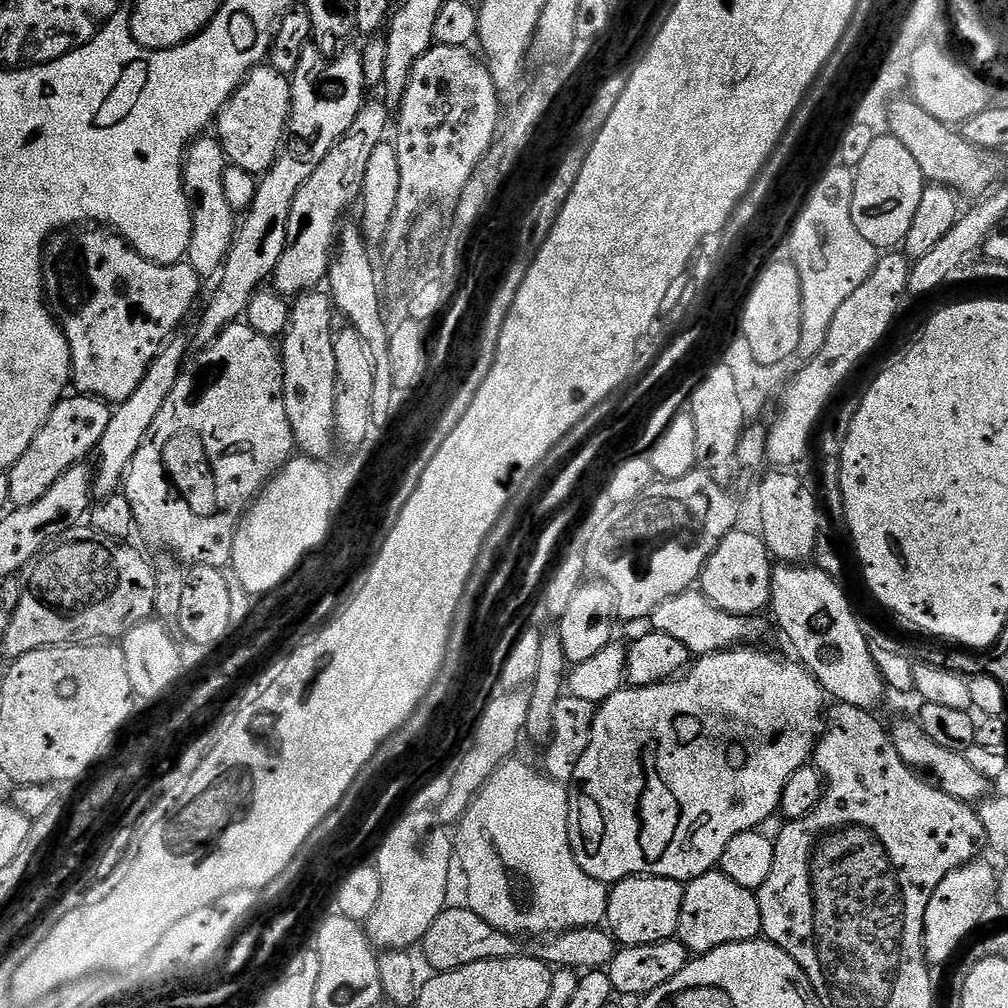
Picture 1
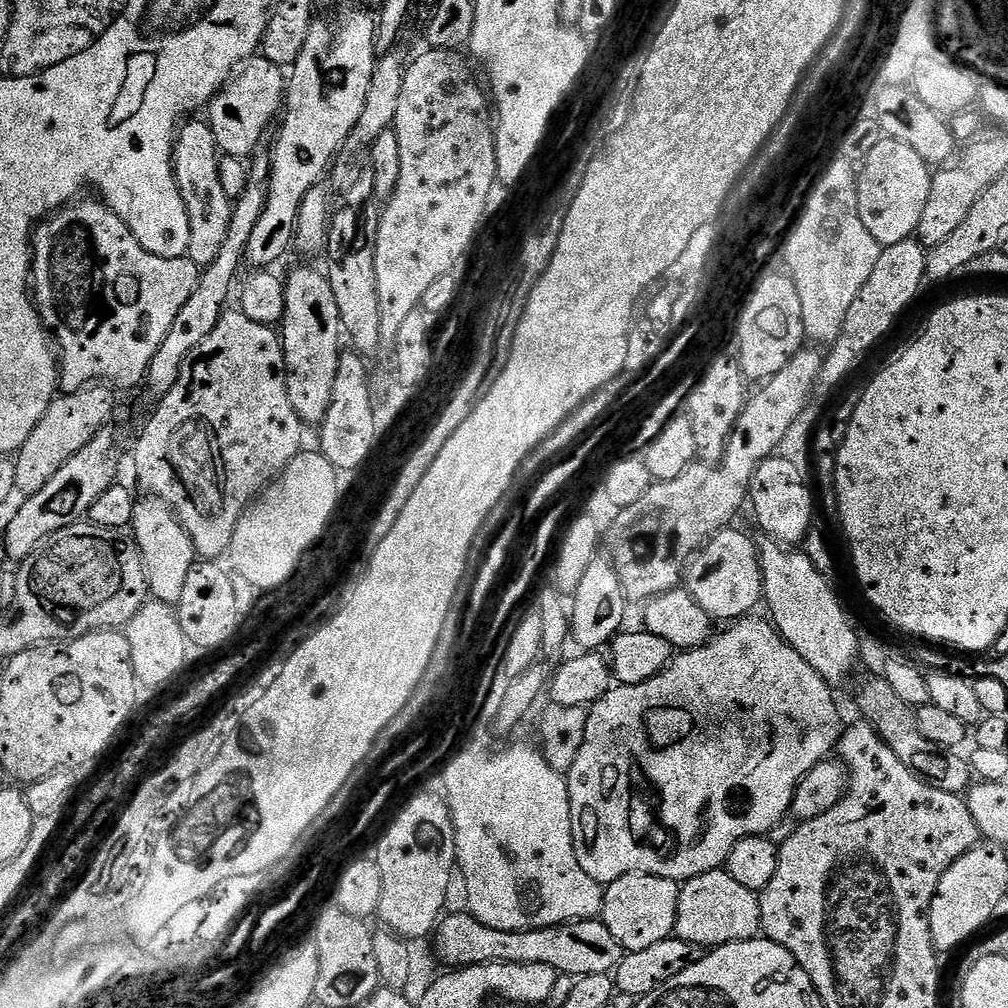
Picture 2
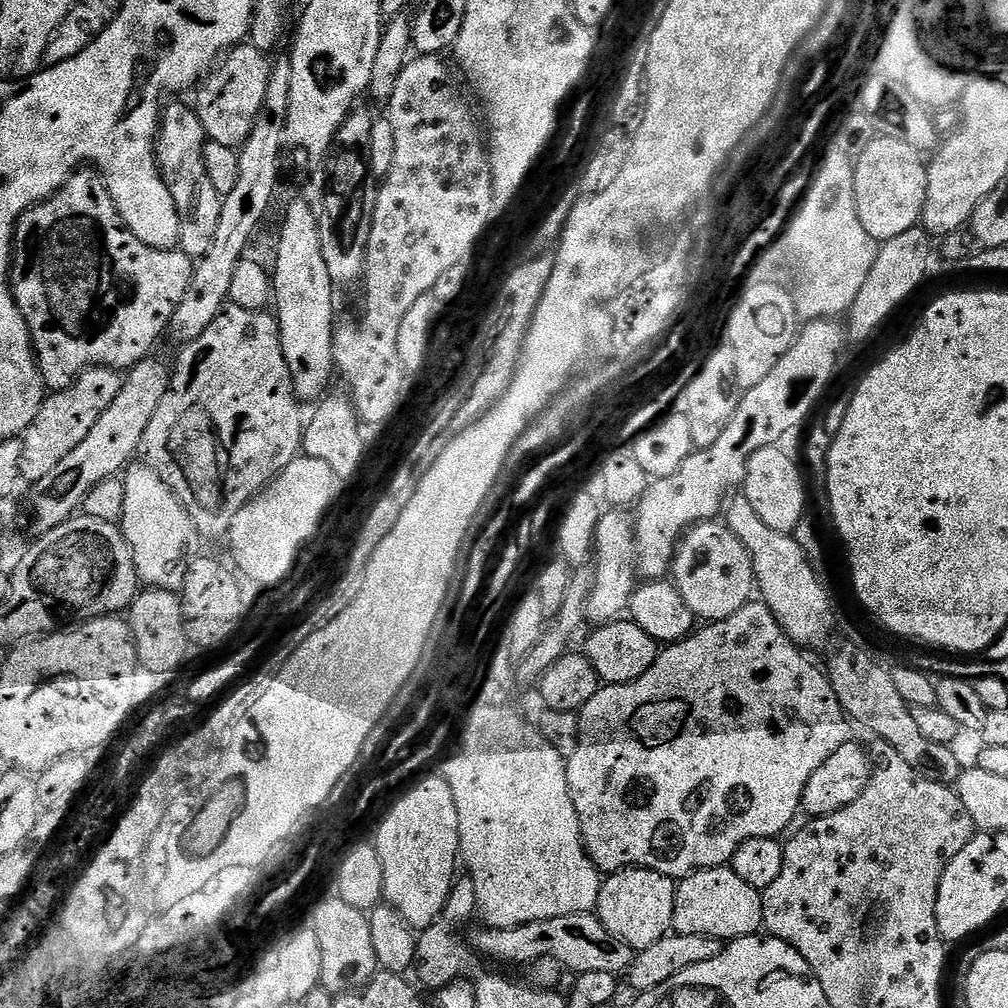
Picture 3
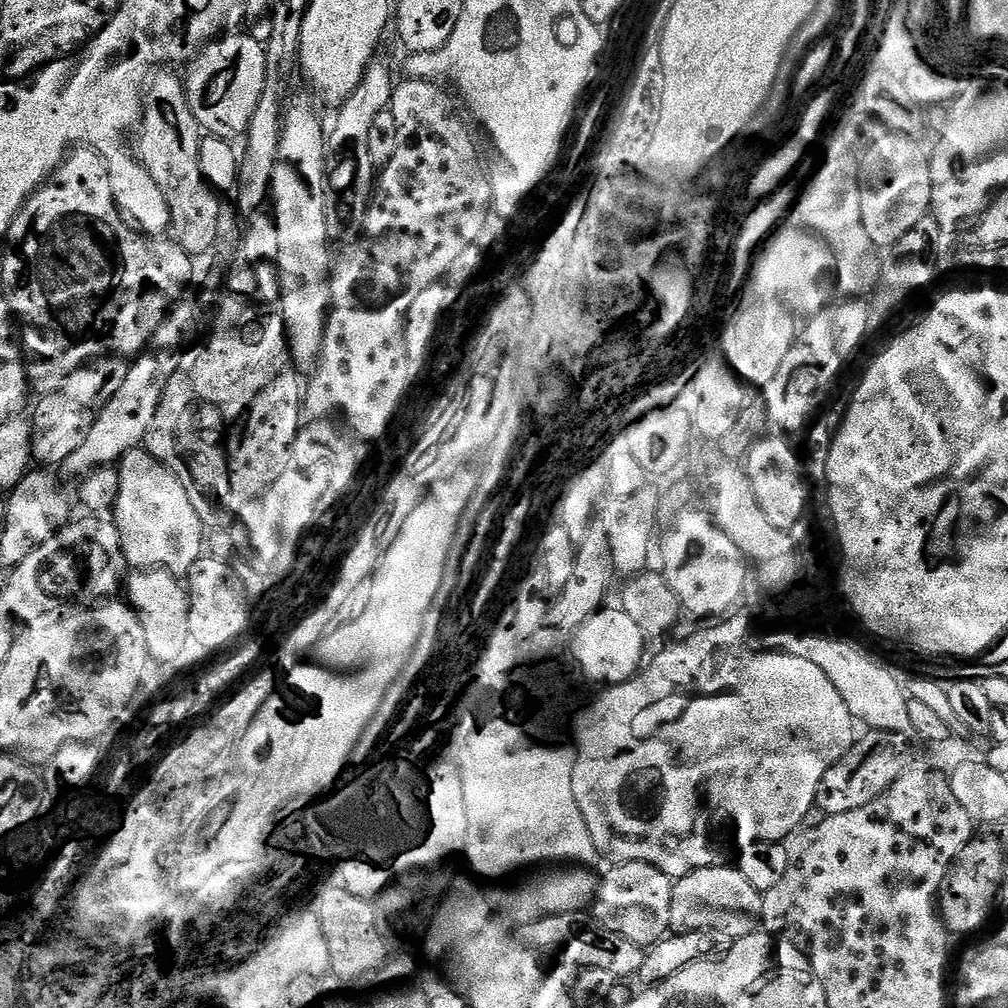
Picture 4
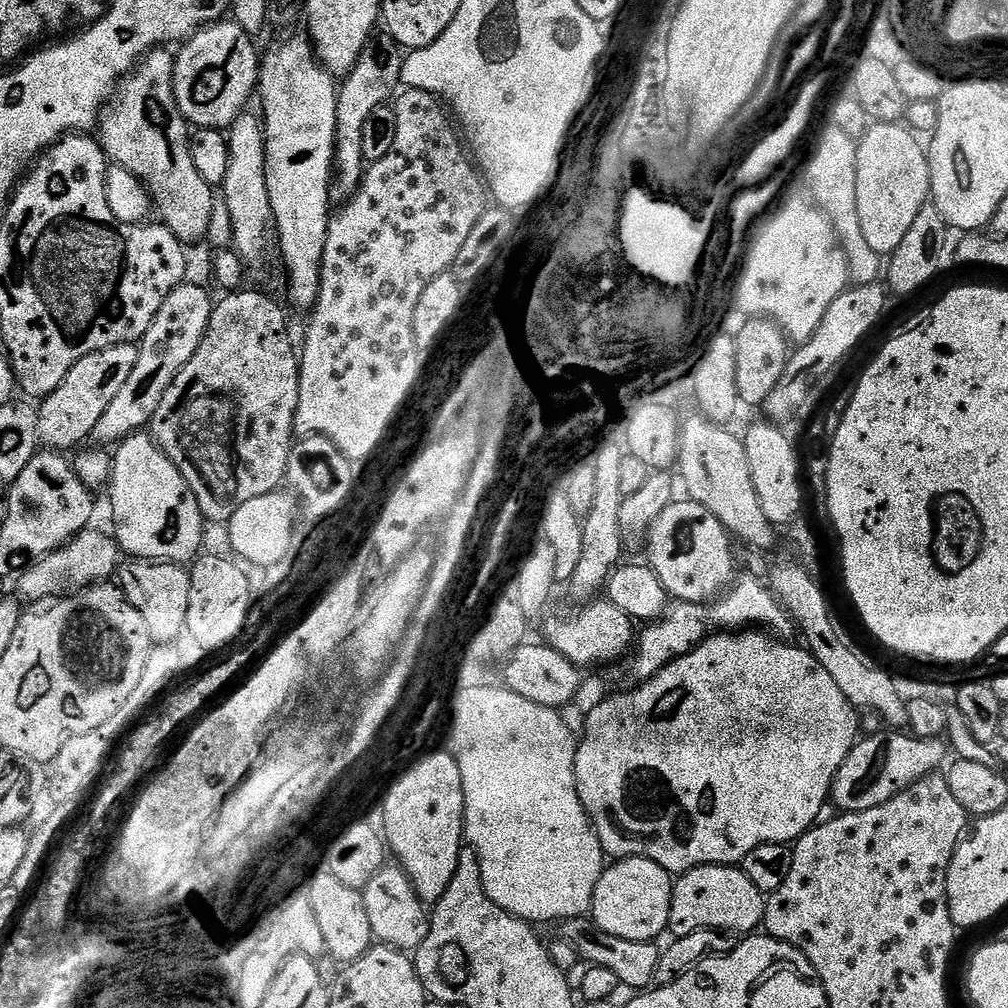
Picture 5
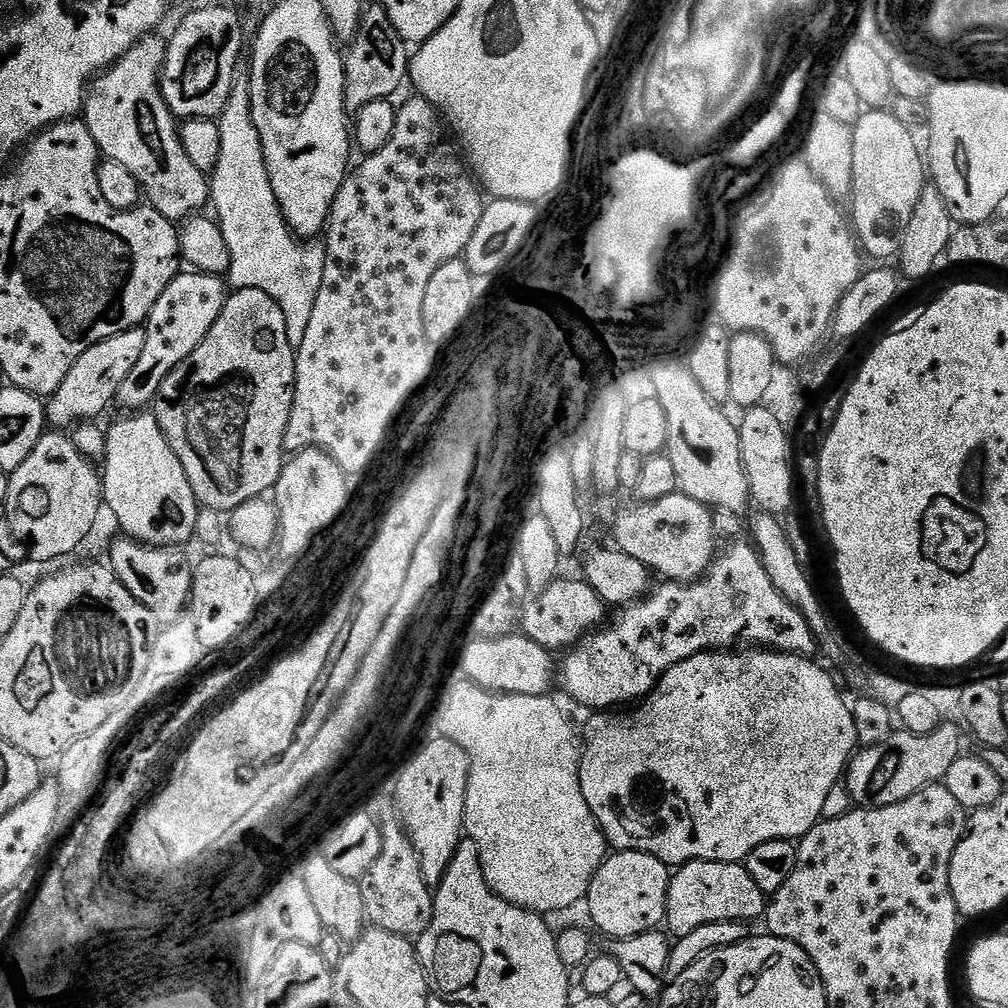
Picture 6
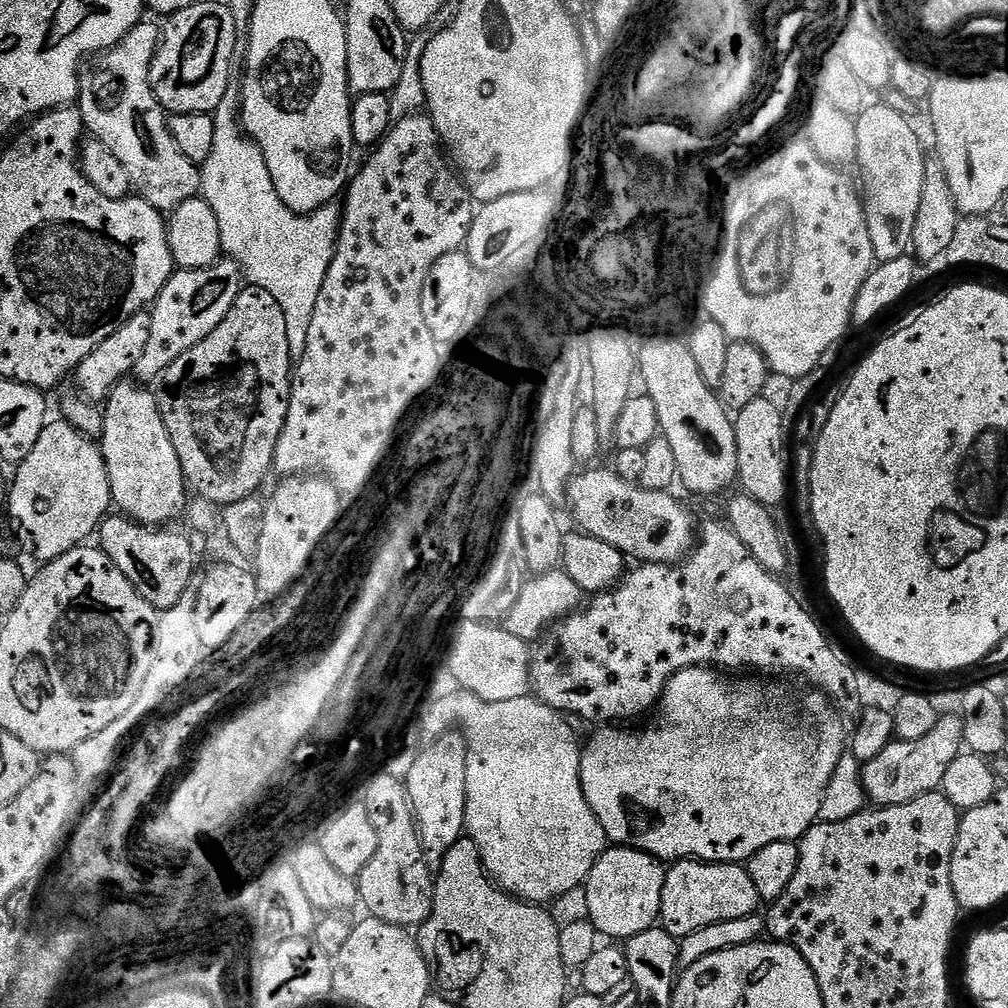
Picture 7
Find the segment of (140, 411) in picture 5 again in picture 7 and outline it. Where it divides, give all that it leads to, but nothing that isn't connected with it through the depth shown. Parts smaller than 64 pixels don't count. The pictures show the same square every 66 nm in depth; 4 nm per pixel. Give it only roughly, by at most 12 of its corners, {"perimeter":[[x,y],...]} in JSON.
{"perimeter":[[240,268],[173,271],[134,376],[154,382],[230,314]]}

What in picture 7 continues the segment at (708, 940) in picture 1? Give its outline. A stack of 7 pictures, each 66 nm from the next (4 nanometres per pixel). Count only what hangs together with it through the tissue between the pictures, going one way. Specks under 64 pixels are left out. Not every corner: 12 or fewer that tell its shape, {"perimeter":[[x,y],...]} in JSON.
{"perimeter":[[677,860],[659,927],[683,938],[762,901],[747,867]]}

